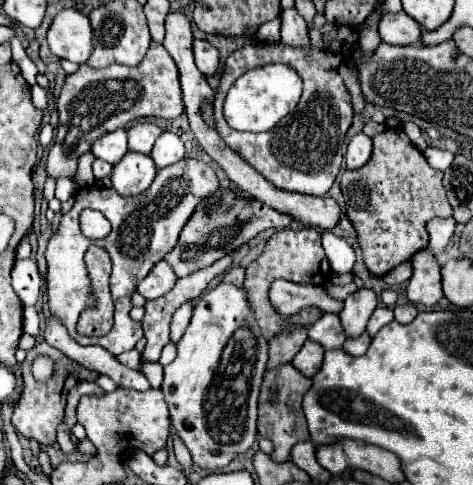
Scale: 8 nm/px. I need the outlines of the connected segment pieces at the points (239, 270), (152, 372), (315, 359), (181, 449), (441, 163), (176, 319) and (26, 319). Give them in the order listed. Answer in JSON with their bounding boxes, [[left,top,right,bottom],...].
[[223,267,245,287],[141,363,163,388],[293,339,325,377],[169,419,193,467],[423,147,453,167],[171,303,193,343],[23,307,39,338]]

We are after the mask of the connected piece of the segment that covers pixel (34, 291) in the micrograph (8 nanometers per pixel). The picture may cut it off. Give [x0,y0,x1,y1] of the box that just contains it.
[13,259,41,305]

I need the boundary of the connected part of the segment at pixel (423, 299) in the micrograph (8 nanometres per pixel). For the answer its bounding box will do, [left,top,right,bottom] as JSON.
[407,251,443,307]

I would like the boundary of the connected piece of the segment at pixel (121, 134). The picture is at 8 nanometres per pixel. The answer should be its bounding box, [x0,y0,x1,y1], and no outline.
[91,129,127,165]

